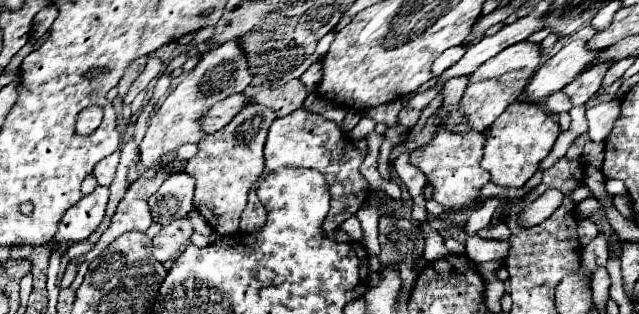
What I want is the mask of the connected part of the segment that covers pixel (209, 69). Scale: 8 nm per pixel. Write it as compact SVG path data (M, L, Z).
M231 39L207 53L199 55L199 61L195 65L195 69L191 73L185 75L185 79L171 91L171 95L163 101L163 105L159 107L159 111L153 115L147 133L141 141L141 163L145 167L145 171L139 175L137 181L131 183L131 187L127 189L125 197L121 199L121 203L117 205L117 211L111 219L111 225L107 227L107 231L99 237L99 241L95 243L95 247L85 255L85 261L79 265L77 277L71 284L76 291L83 281L88 271L89 263L119 235L129 233L129 231L147 231L151 227L151 213L147 207L147 199L157 191L157 187L161 187L161 183L169 177L169 169L167 163L163 161L163 157L167 153L177 151L181 145L185 143L199 143L203 137L207 137L209 133L203 131L203 115L207 115L207 111L223 101L225 97L233 95L233 93L241 93L245 91L245 87L251 83L251 73L249 73L249 65L247 65L247 57L245 51L239 43L239 39Z

